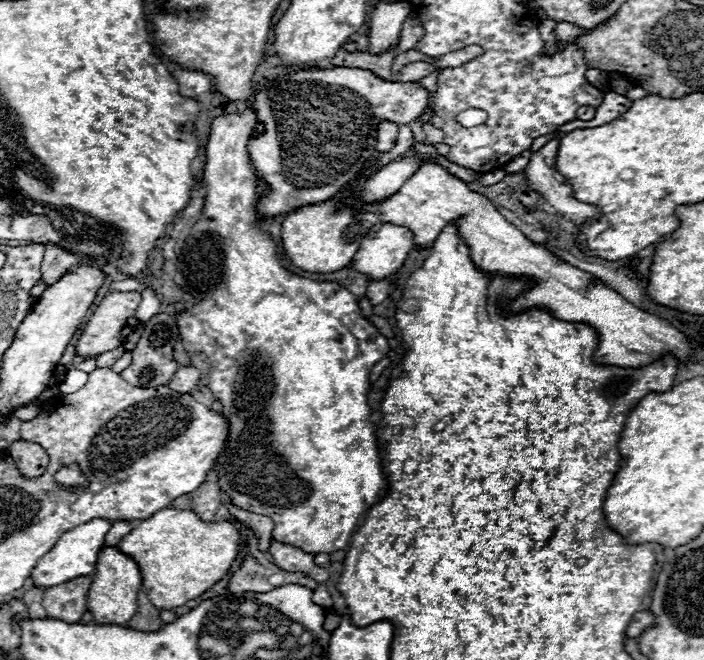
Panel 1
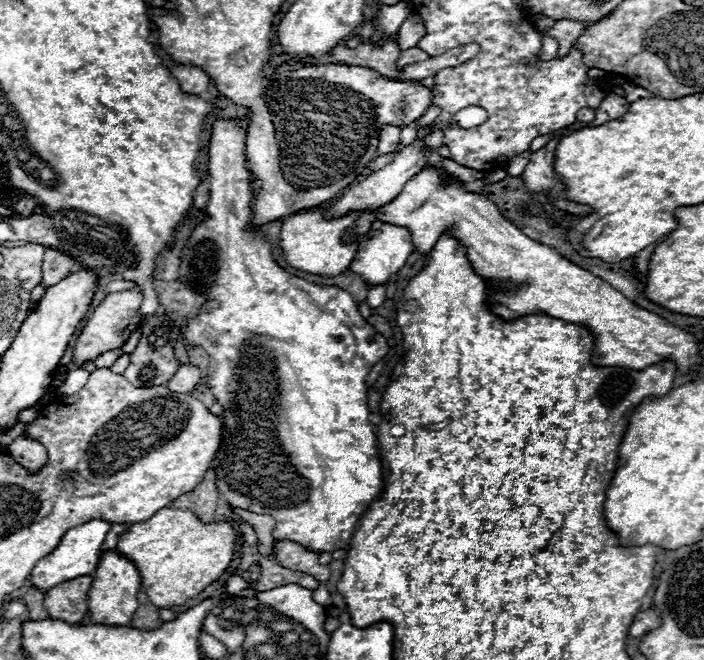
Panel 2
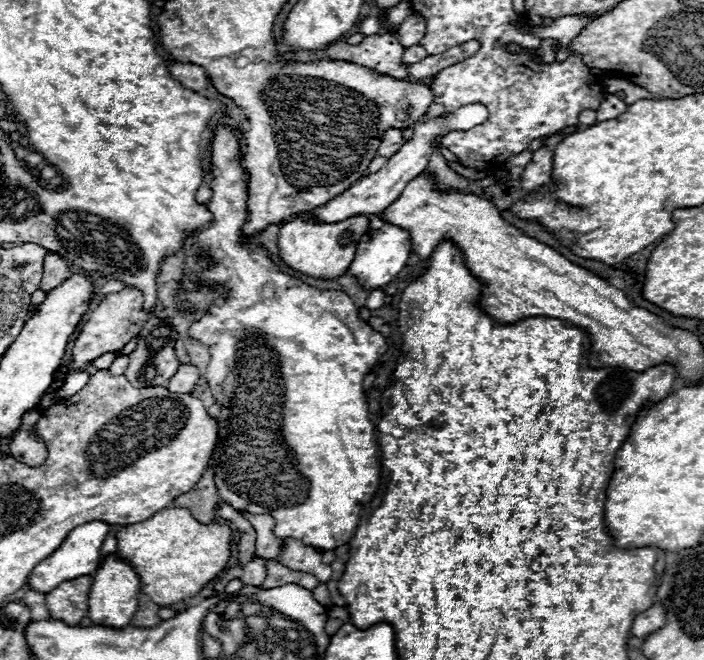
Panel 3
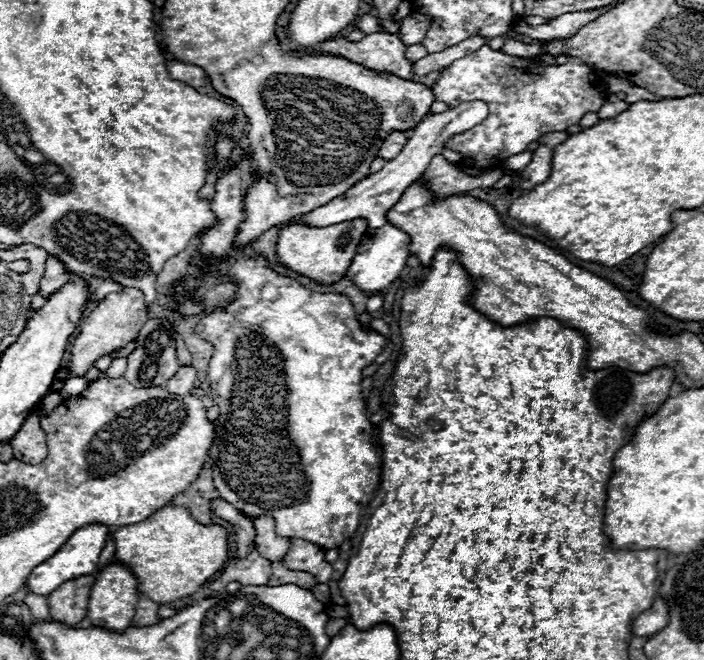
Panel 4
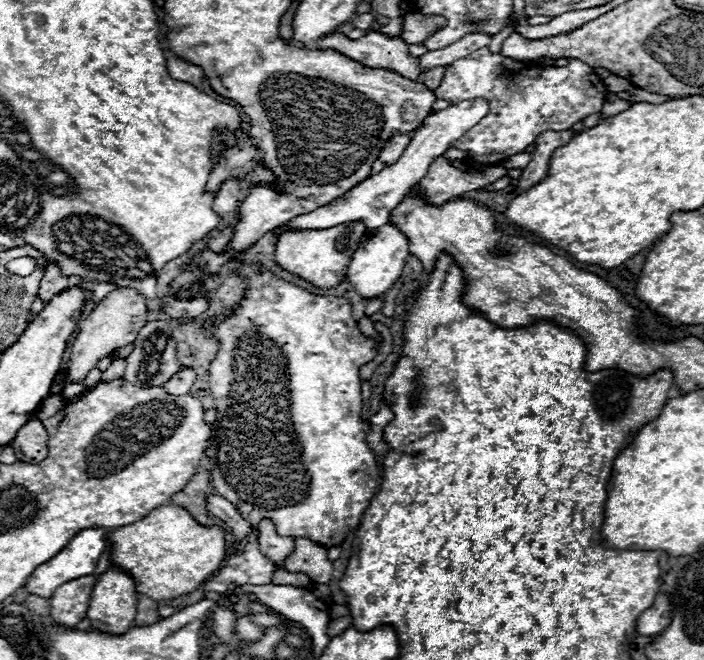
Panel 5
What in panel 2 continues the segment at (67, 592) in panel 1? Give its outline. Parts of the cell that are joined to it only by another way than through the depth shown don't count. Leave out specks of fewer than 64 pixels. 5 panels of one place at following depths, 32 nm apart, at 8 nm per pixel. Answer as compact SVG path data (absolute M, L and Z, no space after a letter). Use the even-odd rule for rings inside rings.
M92 576L76 578L72 582L64 582L48 590L44 594L44 608L48 612L48 618L64 620L68 624L78 624L88 612L86 600L88 600L90 584L92 584Z

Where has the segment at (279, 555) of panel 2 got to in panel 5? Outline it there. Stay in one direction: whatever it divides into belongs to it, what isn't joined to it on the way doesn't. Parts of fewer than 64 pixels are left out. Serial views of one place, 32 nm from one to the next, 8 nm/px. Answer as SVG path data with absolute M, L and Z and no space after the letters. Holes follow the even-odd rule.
M294 540L294 550L286 558L284 568L290 572L304 572L318 584L328 584L331 581L333 563L326 558L326 548L318 546L310 540Z

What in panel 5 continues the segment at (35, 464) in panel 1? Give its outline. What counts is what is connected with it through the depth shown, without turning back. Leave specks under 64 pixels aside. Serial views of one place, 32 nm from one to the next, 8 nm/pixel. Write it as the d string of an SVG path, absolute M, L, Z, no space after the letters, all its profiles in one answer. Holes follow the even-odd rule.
M32 416L16 434L16 438L12 440L12 448L18 460L28 462L28 464L36 464L42 462L46 458L48 452L48 434L40 422L38 416Z

